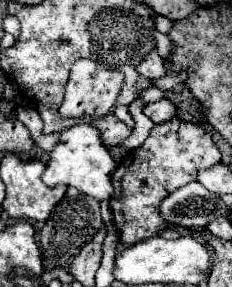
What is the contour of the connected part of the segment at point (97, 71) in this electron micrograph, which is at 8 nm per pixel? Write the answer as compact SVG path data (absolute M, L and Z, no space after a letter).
M78 60L70 70L70 80L66 84L66 96L60 106L62 118L102 118L110 112L110 108L116 104L117 97L121 90L124 76L118 70L110 70L100 66L94 60Z

